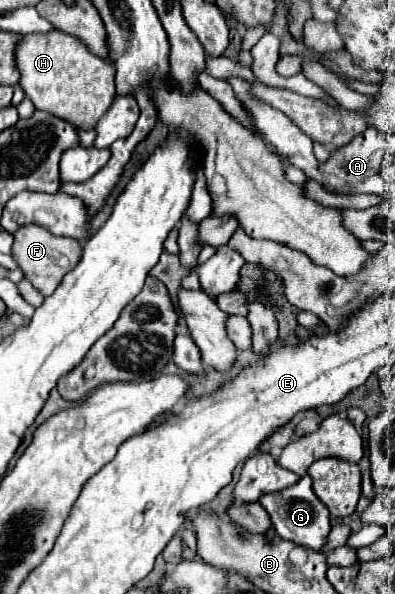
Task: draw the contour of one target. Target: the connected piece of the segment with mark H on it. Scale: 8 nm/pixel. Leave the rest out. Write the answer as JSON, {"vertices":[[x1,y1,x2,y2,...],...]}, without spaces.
{"vertices":[[62,31,46,35,22,35,18,43,16,63,20,71,18,85,36,109,66,119,78,129,94,129,94,123,108,111,116,97,114,67,102,57,90,53,84,43]]}

